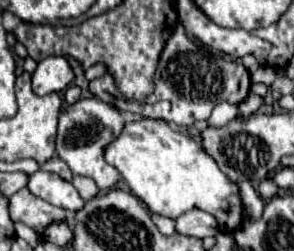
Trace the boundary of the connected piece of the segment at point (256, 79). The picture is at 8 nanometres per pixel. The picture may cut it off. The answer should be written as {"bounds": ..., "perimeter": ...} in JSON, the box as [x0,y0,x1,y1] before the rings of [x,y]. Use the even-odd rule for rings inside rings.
{"bounds":[252,66,276,86],"perimeter":[[[260,66],[259,69],[252,74],[252,83],[262,83],[264,85],[271,86],[276,78],[276,73],[272,67]]]}

